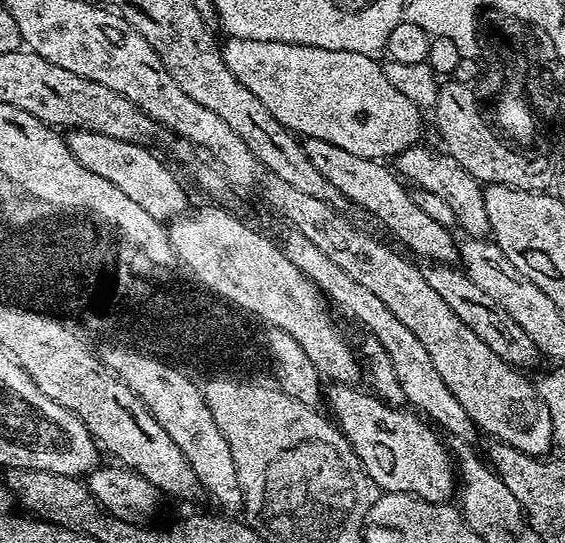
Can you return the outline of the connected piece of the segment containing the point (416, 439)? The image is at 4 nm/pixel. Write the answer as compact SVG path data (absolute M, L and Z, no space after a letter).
M334 383L332 387L333 389L331 389L330 392L328 389L327 392L327 406L329 402L330 408L330 410L328 409L328 411L335 417L335 423L337 427L340 428L341 433L343 433L343 435L345 435L345 437L347 438L347 442L355 450L355 454L361 460L361 465L363 465L365 468L366 476L369 477L370 481L372 481L372 483L376 485L376 487L378 484L378 486L381 487L381 490L384 490L385 492L406 492L407 494L411 494L412 496L418 496L418 498L420 498L421 500L426 500L427 502L431 502L432 504L444 504L450 499L449 495L452 494L453 488L455 492L455 464L451 459L450 449L448 452L448 450L445 449L444 442L441 441L439 437L437 437L437 434L439 435L439 432L436 427L430 426L428 423L426 423L426 421L422 419L422 417L418 415L416 411L406 410L407 412L404 412L404 410L401 408L393 408L397 406L394 406L392 403L386 402L370 394L368 391L365 391L366 393L356 392L358 389L348 384Z

